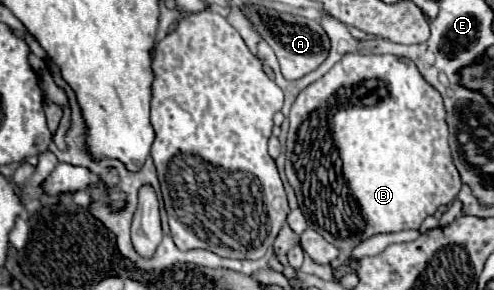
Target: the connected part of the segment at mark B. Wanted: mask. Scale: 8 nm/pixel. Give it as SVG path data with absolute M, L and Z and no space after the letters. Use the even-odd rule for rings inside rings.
M345 54L321 80L313 82L311 86L299 92L299 96L291 106L289 120L291 120L291 126L287 134L287 162L285 162L285 174L289 178L289 184L297 194L297 202L303 210L307 226L345 254L349 254L355 246L359 246L361 242L369 240L375 234L419 228L427 216L435 214L439 206L453 202L461 190L461 178L453 164L451 150L447 144L447 124L445 124L445 108L443 108L441 94L421 76L421 72L417 72L417 66L409 58L399 58L391 54L385 54L385 56Z

